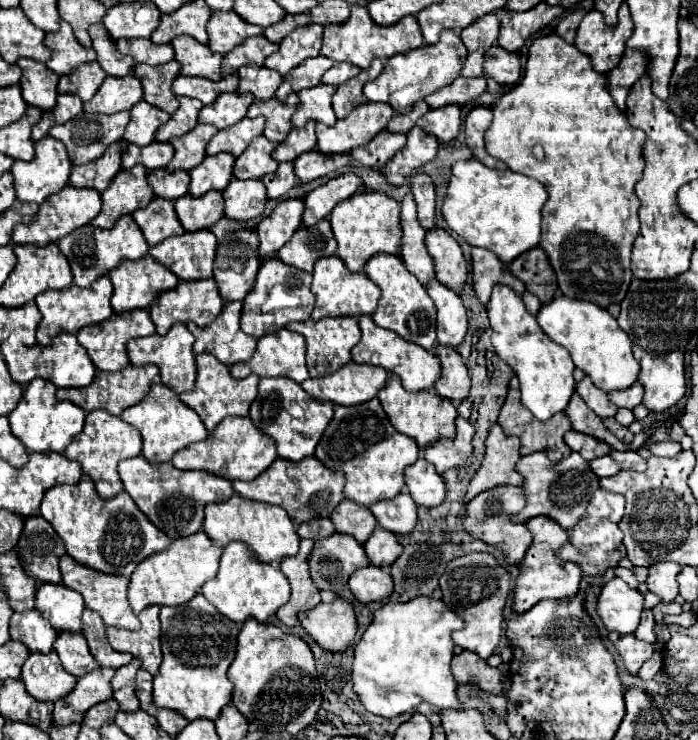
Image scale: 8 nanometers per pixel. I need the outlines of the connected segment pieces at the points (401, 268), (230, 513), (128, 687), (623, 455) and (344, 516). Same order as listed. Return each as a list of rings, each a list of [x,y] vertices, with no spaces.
[[[381,253],[373,255],[373,259],[369,259],[369,263],[365,263],[365,273],[381,289],[379,307],[373,313],[373,321],[383,329],[395,331],[397,335],[401,335],[403,339],[407,339],[411,343],[431,349],[437,341],[435,307],[427,295],[427,289],[421,283],[417,283],[417,277],[413,277],[405,269],[405,265],[401,263],[401,259],[397,255],[381,255]]]
[[[233,495],[221,503],[207,503],[205,507],[205,533],[217,545],[227,545],[229,541],[243,541],[263,563],[275,563],[287,555],[295,555],[299,551],[299,535],[295,531],[293,521],[287,511],[277,505],[267,505],[261,501],[249,501],[241,495]]]
[[[133,659],[129,665],[123,665],[117,669],[111,685],[113,685],[113,697],[121,705],[123,711],[137,711],[139,701],[135,697],[135,673],[141,667],[141,659]]]
[[[611,451],[609,453],[615,461],[617,461],[617,465],[623,469],[623,471],[645,471],[645,459],[643,457],[639,457],[635,451]]]
[[[343,499],[335,507],[335,511],[331,513],[331,521],[335,523],[335,529],[339,533],[353,535],[359,543],[365,543],[365,539],[369,539],[371,531],[377,525],[377,519],[369,511],[369,507],[359,507],[349,499]]]

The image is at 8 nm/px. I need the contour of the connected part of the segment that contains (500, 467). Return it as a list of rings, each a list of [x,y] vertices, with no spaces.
[[[493,425],[485,441],[485,447],[487,451],[485,451],[483,463],[469,483],[465,503],[469,503],[481,491],[487,491],[499,485],[519,487],[523,483],[521,475],[515,473],[515,463],[521,457],[517,437],[507,437],[499,425]]]

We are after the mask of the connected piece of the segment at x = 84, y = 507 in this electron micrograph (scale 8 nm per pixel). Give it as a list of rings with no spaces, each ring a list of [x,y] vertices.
[[[81,475],[77,485],[57,485],[45,491],[39,513],[65,541],[67,553],[75,561],[103,573],[131,577],[131,571],[145,557],[167,549],[171,543],[163,531],[157,531],[157,527],[145,515],[141,515],[127,491],[121,491],[111,499],[101,499],[87,475]]]

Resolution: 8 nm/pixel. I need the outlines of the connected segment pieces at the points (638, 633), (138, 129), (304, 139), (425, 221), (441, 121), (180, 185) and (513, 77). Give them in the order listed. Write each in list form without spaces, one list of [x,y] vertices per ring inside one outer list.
[[[643,610],[641,614],[641,623],[639,627],[635,629],[635,637],[641,639],[641,641],[649,641],[649,643],[655,643],[655,633],[653,633],[653,625],[655,625],[655,619],[653,619],[653,611]]]
[[[141,99],[133,109],[131,109],[131,121],[125,127],[123,139],[127,143],[135,143],[139,147],[149,145],[155,139],[155,131],[169,121],[169,113],[153,107],[145,99]]]
[[[315,121],[307,123],[305,127],[293,127],[289,131],[289,135],[285,137],[285,141],[281,141],[277,145],[277,149],[273,151],[273,159],[275,161],[295,161],[301,153],[313,151],[317,145],[317,137],[315,137]]]
[[[419,173],[411,177],[411,189],[417,203],[417,219],[423,229],[435,227],[435,185],[429,175]]]
[[[457,103],[439,107],[439,109],[429,109],[419,121],[425,131],[435,135],[441,143],[449,143],[457,137],[459,127],[461,127],[461,107]]]
[[[157,169],[157,171],[149,173],[147,181],[153,187],[157,197],[165,197],[171,201],[183,197],[189,191],[189,173],[187,171]]]
[[[493,45],[485,53],[485,65],[483,65],[483,69],[485,69],[485,73],[489,77],[493,77],[501,85],[513,85],[521,77],[519,55],[511,53],[511,51],[505,51],[499,45]]]

